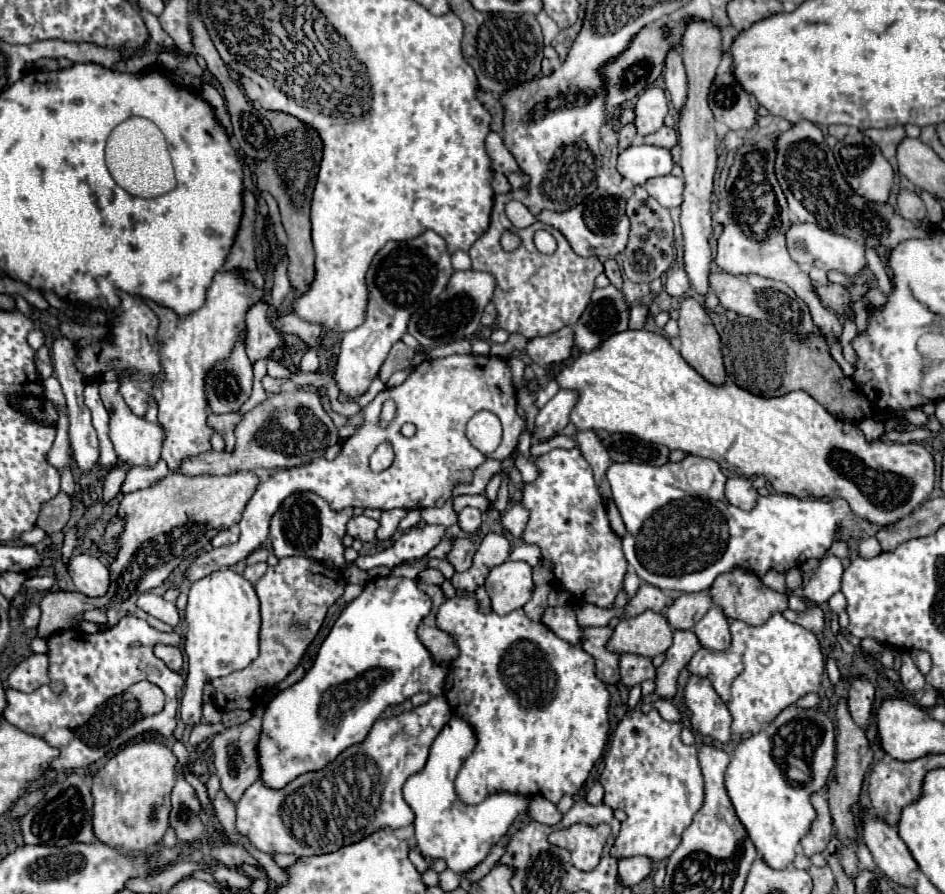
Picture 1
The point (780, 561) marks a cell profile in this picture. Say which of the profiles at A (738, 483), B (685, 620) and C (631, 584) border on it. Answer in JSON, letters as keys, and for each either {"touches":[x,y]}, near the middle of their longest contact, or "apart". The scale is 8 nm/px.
{"A":{"touches":[735,505]},"B":{"touches":[691,593]},"C":{"touches":[635,573]}}

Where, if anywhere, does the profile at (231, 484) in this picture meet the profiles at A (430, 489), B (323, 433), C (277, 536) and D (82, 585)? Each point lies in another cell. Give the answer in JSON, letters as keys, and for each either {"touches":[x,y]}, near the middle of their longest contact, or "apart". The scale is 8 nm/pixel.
{"A":{"touches":[248,501]},"B":{"touches":[212,474]},"C":"apart","D":{"touches":[98,595]}}

